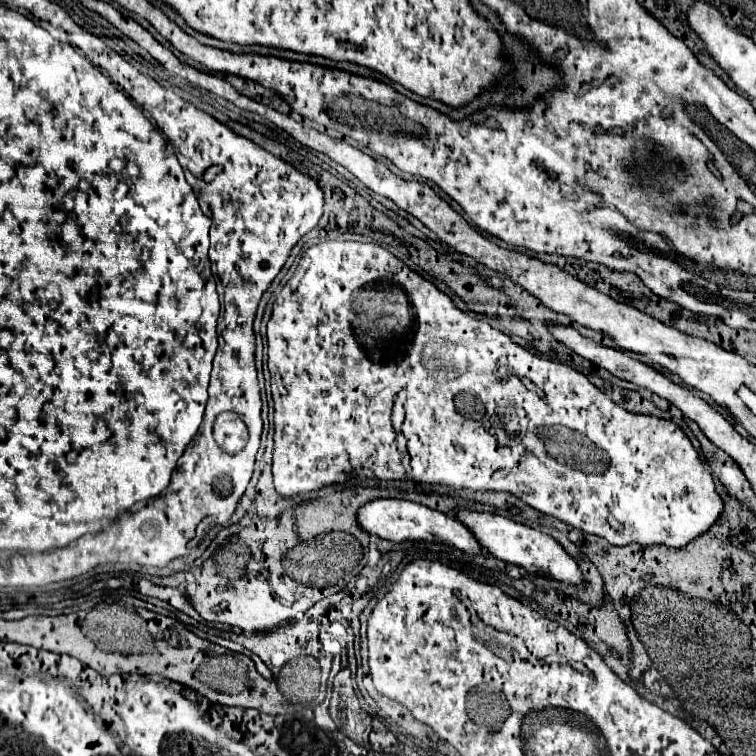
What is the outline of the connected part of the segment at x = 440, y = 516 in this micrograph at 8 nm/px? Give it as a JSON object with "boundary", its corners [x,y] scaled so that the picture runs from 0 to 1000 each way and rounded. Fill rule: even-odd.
{"boundary":[[[509,659],[509,661],[493,661],[485,664],[483,669],[475,672],[475,693],[480,701],[485,701],[488,706],[496,706],[507,714],[517,714],[517,717],[536,717],[536,714],[567,714],[567,717],[583,717],[591,720],[597,725],[620,730],[620,733],[639,733],[647,735],[644,728],[639,728],[639,722],[634,722],[634,714],[628,712],[628,706],[623,706],[615,696],[610,696],[610,690],[602,690],[599,683],[570,675],[560,667],[552,664],[541,664],[541,661],[522,661],[522,659]]]}

